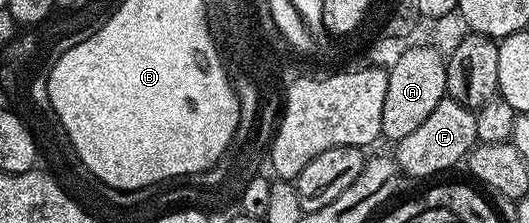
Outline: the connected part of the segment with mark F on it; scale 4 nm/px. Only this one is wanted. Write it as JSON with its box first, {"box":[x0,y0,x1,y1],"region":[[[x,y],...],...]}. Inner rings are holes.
{"box":[396,97,478,178],"region":[[[445,97],[440,104],[436,104],[432,116],[416,128],[416,132],[404,136],[404,140],[396,143],[396,161],[399,171],[410,178],[430,178],[433,174],[442,174],[450,170],[458,161],[465,159],[478,142],[476,124],[478,115],[473,109],[456,101],[452,97]]]}

